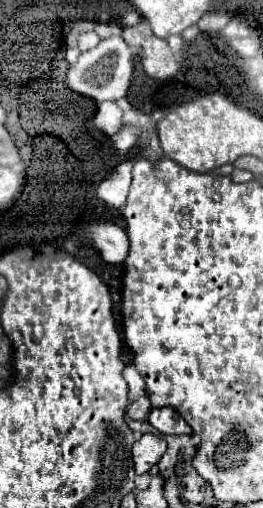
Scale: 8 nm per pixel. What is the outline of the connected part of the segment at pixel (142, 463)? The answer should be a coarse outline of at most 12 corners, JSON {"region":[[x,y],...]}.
{"region":[[146,433],[134,447],[134,469],[146,473],[166,453],[160,435]]}

